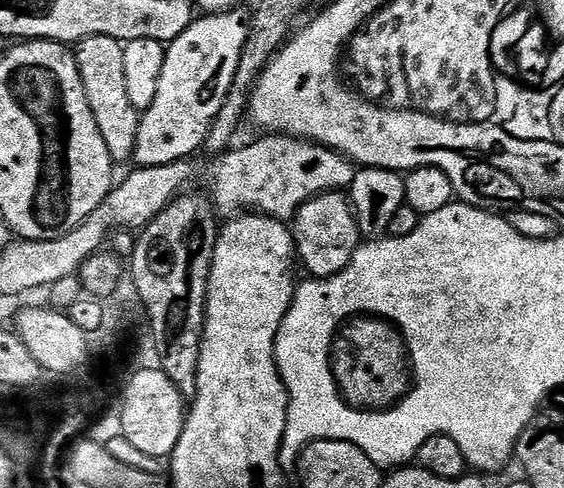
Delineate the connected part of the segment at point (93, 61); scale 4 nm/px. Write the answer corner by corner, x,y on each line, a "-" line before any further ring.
89,36
77,43
73,53
93,120
101,132
101,140
105,140
112,163
129,162
133,156
141,114
133,108
133,104
129,104
123,72
123,46
116,38

